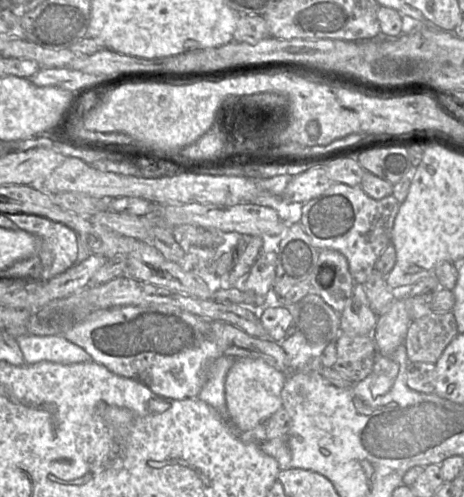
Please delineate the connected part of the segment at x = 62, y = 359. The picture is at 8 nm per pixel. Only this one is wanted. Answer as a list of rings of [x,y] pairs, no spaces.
[[[23,335],[16,338],[24,361],[33,365],[47,361],[60,364],[75,364],[90,361],[90,355],[64,336]]]

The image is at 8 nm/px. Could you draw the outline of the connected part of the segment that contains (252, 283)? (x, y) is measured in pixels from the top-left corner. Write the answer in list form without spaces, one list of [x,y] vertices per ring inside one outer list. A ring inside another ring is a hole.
[[[261,253],[245,279],[248,291],[266,296],[272,289],[276,277],[277,253]]]

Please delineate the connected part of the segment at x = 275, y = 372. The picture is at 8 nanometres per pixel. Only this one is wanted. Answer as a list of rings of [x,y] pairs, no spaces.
[[[237,358],[225,381],[226,405],[234,425],[240,431],[249,431],[267,420],[283,407],[282,390],[286,382],[283,371],[262,359]]]

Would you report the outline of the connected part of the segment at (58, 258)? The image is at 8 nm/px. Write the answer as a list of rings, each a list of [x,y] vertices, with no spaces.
[[[6,215],[19,229],[40,240],[41,277],[38,283],[45,283],[74,265],[78,254],[77,234],[74,230],[37,215]]]

